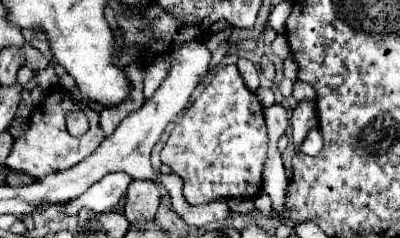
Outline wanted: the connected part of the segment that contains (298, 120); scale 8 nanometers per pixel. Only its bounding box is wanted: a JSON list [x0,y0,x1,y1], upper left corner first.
[292,100,318,150]

